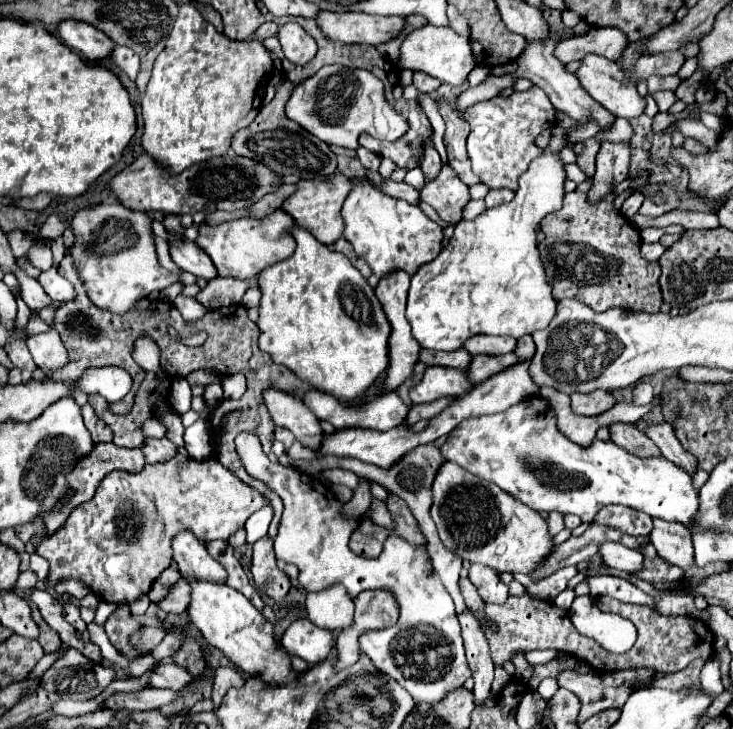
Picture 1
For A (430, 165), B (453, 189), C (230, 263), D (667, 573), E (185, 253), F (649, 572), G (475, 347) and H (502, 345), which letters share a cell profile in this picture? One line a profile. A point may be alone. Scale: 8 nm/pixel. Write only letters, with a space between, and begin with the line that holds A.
A
B
C
D F
E
G H

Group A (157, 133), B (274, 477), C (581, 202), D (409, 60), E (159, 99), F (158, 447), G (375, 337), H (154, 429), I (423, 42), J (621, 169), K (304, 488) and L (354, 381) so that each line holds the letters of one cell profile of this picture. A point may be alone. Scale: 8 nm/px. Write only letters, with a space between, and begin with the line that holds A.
A E
B K
C
D I
F
G L
H
J

